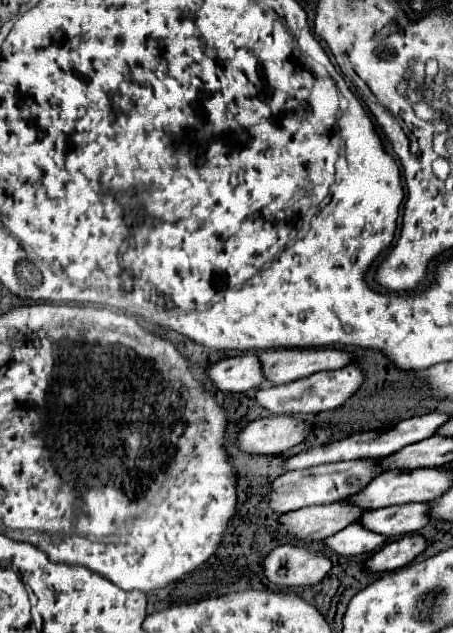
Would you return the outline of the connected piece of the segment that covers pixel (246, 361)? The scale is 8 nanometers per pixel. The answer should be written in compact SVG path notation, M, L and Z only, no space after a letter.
M239 355L221 359L207 369L207 377L213 387L225 393L243 393L257 385L263 385L265 377L261 373L261 363L255 355Z

